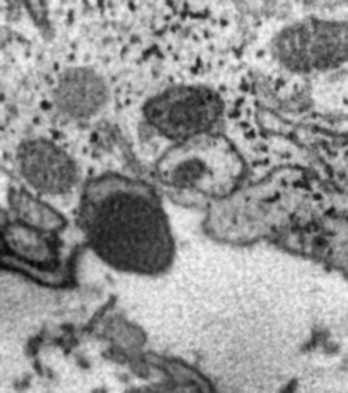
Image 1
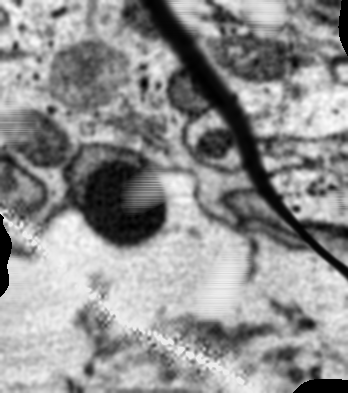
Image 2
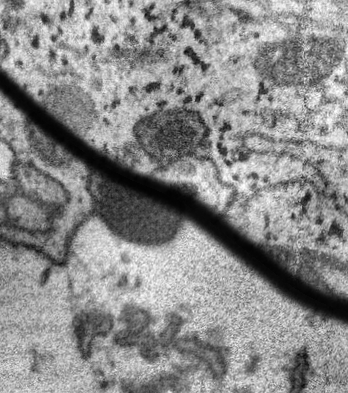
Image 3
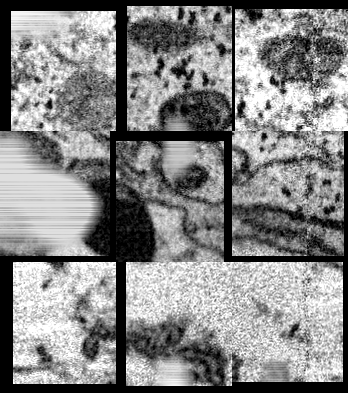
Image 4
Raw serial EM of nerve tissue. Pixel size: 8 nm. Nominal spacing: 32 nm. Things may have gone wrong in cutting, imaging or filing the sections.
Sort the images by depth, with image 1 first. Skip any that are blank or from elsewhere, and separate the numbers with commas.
1, 3, 4, 2

